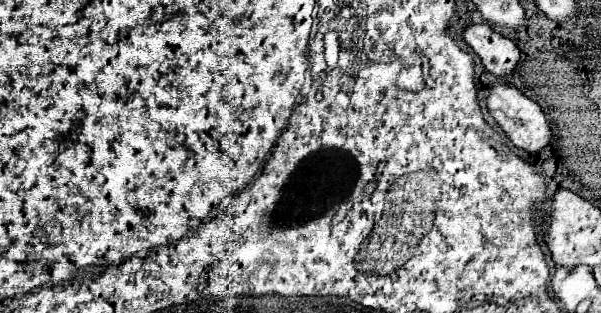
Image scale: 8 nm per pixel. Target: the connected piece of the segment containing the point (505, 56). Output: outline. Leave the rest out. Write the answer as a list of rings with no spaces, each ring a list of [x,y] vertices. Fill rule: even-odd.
[[[469,24],[463,30],[463,40],[481,58],[485,70],[493,76],[511,76],[519,64],[519,48],[511,40],[493,32],[489,24]]]

